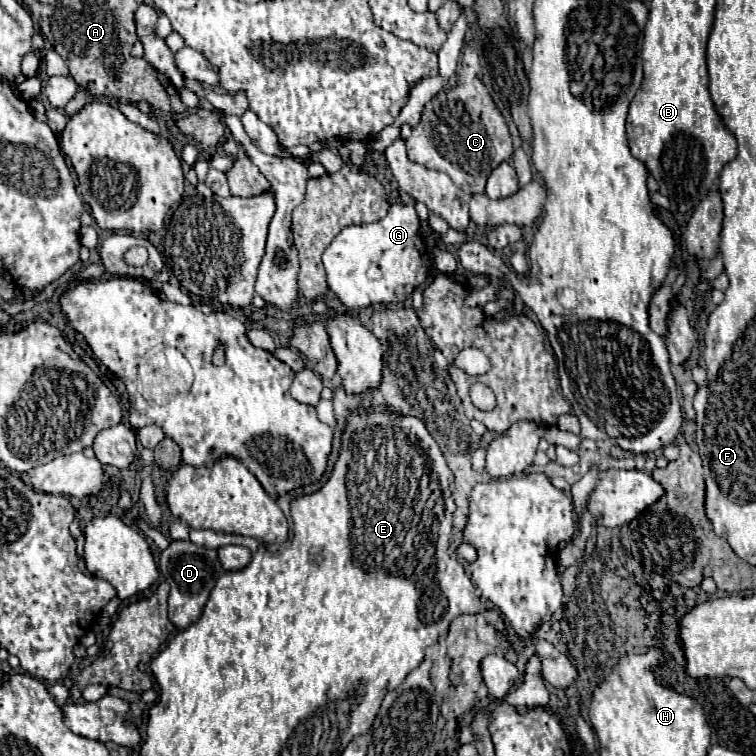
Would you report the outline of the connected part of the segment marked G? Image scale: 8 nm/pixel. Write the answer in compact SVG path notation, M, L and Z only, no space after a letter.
M391 204L387 216L371 224L351 224L339 232L323 254L327 284L349 308L365 308L371 304L403 304L415 288L423 286L431 266L423 236L419 232L419 216L413 204Z

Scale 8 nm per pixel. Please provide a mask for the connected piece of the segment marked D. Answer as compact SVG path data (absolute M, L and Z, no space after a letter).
M171 542L167 550L161 552L159 570L163 578L169 582L169 620L179 628L187 628L199 620L199 614L203 612L203 606L209 598L211 588L215 586L217 578L223 574L221 562L217 558L215 550L207 550L203 546L195 546L193 542Z

